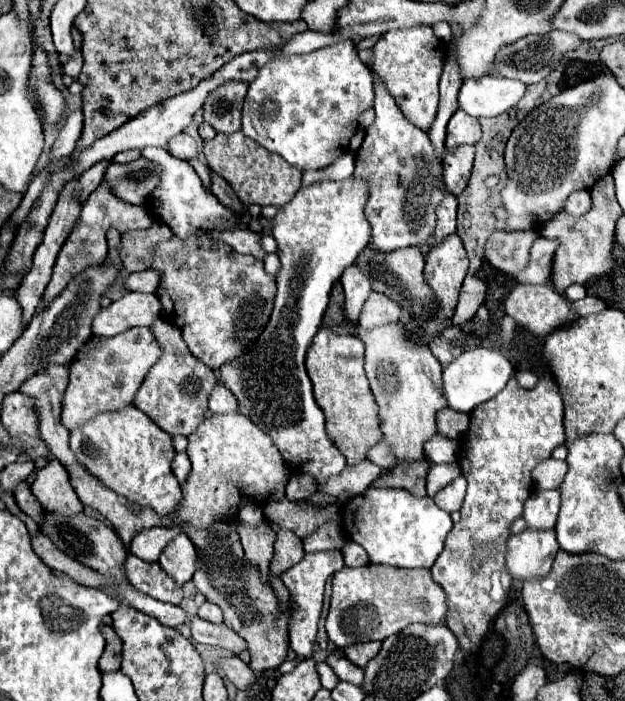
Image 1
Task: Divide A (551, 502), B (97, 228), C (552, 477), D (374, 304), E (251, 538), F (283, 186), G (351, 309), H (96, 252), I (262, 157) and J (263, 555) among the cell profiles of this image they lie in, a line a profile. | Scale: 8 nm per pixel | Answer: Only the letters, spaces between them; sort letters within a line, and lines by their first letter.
A
B H
C
D
E J
F I
G

